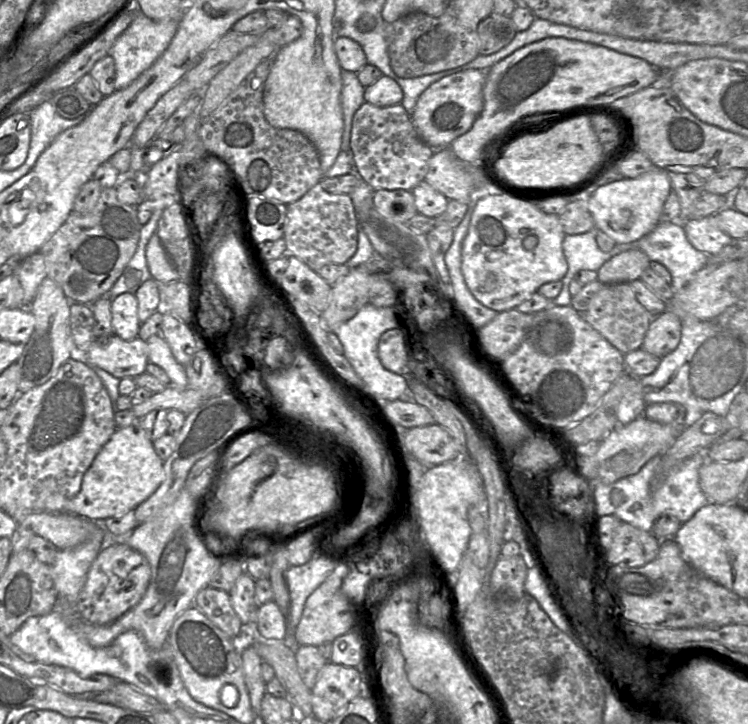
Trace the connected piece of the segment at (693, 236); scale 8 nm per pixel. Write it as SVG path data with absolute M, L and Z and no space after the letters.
M713 215L688 219L683 226L689 242L709 257L719 253L732 240L729 234L717 226Z

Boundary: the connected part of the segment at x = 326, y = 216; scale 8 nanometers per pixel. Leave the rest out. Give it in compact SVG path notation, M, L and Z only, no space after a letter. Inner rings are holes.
M317 183L300 199L287 205L283 239L286 242L283 256L295 256L314 271L327 264L345 264L355 254L358 244L358 220L350 196L330 194Z

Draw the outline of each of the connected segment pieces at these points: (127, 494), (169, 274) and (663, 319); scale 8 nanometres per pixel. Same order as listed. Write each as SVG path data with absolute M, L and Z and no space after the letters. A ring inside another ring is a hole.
M139 420L130 426L117 428L85 472L80 491L67 503L65 512L95 522L102 522L107 518L125 514L130 510L134 510L139 504L148 499L160 486L164 477L163 461L156 454L153 443L140 425Z
M156 232L149 239L145 253L151 278L158 283L179 280L178 271L171 262Z
M666 309L652 318L642 348L662 359L677 348L681 334L681 319L672 311Z

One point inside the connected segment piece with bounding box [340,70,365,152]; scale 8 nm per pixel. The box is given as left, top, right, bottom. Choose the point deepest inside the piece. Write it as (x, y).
(352, 94)

